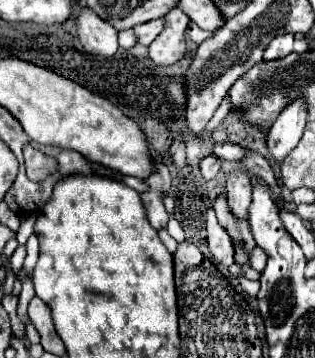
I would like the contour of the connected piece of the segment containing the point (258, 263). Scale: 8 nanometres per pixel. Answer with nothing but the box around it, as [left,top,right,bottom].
[249,246,267,272]

